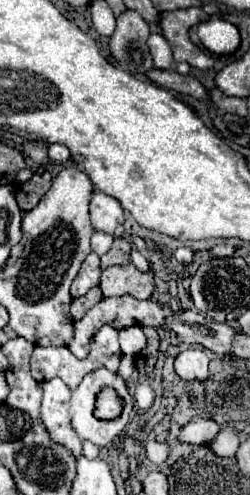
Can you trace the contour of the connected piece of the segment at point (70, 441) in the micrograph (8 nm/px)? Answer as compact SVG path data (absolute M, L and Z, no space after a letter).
M52 378L42 384L44 388L44 398L42 398L42 422L54 442L60 442L68 450L74 452L78 458L82 452L82 442L76 438L72 426L70 426L70 416L68 416L68 406L70 406L70 388L60 380Z

